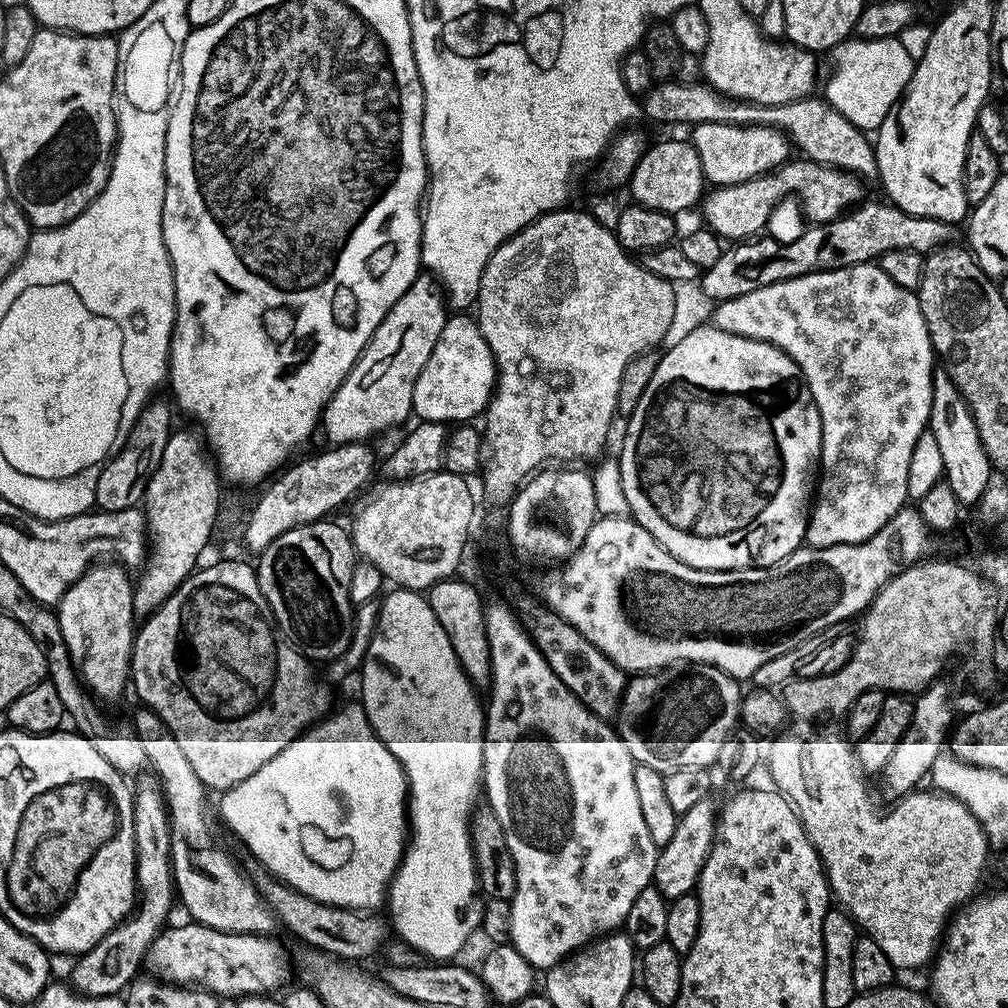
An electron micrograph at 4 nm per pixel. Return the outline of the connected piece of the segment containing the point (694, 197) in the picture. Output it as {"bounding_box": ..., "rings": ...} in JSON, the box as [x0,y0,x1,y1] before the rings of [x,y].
{"bounding_box":[631,139,706,214],"rings":[[[684,139],[664,140],[653,148],[651,145],[632,172],[631,188],[631,199],[643,208],[653,208],[669,214],[684,212],[692,207],[695,209],[705,195],[706,181],[702,164],[692,143]]]}

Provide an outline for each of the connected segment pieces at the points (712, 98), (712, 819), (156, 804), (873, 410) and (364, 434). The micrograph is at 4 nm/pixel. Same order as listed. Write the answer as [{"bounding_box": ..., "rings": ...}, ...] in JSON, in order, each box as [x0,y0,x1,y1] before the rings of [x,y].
[{"bounding_box":[642,78,876,178],"rings":[[[673,78],[670,80],[661,80],[653,83],[652,87],[649,88],[642,97],[642,112],[645,117],[648,115],[649,118],[652,119],[656,124],[688,124],[687,126],[695,126],[697,124],[705,124],[706,122],[722,122],[723,124],[761,124],[762,126],[770,126],[771,128],[777,128],[779,132],[787,134],[790,137],[791,143],[794,145],[795,151],[796,148],[798,151],[800,151],[797,153],[799,153],[801,157],[813,160],[814,163],[823,164],[824,166],[832,169],[840,169],[844,172],[855,173],[861,178],[867,178],[868,175],[871,177],[876,170],[876,149],[873,141],[869,139],[869,137],[865,135],[863,131],[852,125],[851,122],[846,119],[846,117],[838,112],[838,110],[832,108],[831,105],[828,104],[827,100],[824,98],[819,98],[819,100],[816,99],[817,97],[815,95],[811,95],[804,97],[802,100],[791,100],[789,104],[752,104],[749,100],[735,100],[729,96],[724,96],[721,92],[714,91],[714,89],[709,87],[706,82],[683,84],[683,82],[680,80]]]},{"bounding_box":[652,800,718,902],"rings":[[[703,800],[690,806],[690,810],[679,813],[670,842],[666,842],[666,846],[657,851],[652,884],[669,902],[679,896],[689,895],[700,881],[702,866],[712,853],[712,841],[716,838],[718,804],[715,804],[714,800]]]},{"bounding_box":[70,772,174,996],"rings":[[[144,772],[134,784],[133,804],[135,824],[135,872],[138,903],[134,914],[123,920],[98,946],[83,953],[72,968],[70,984],[79,995],[120,996],[133,980],[139,968],[143,969],[154,938],[169,923],[168,915],[174,902],[174,883],[171,866],[171,824],[168,823],[167,805],[159,780]]]},{"bounding_box":[710,262,934,548],"rings":[[[869,262],[846,266],[845,268],[835,268],[834,270],[824,270],[823,272],[811,272],[805,276],[790,278],[789,280],[779,280],[770,286],[750,290],[750,294],[721,300],[715,305],[710,324],[711,327],[718,330],[726,330],[730,334],[770,342],[781,348],[799,366],[801,377],[806,385],[807,395],[818,406],[818,414],[822,422],[822,442],[820,443],[820,458],[818,461],[818,472],[821,476],[820,485],[817,488],[815,485],[814,488],[814,503],[810,508],[808,529],[804,532],[807,547],[825,548],[839,544],[861,544],[874,534],[878,534],[878,530],[882,530],[882,526],[886,526],[886,522],[890,522],[890,518],[894,518],[894,514],[905,507],[908,500],[906,474],[910,474],[910,454],[914,454],[914,442],[918,442],[920,435],[926,431],[930,418],[934,353],[930,334],[926,330],[926,322],[922,318],[919,295],[898,286],[898,282],[891,280],[881,270],[879,263]]]},{"bounding_box":[322,274,449,445],"rings":[[[431,274],[417,276],[410,290],[382,318],[364,353],[324,407],[322,432],[324,428],[329,445],[371,441],[375,432],[384,432],[413,415],[414,382],[418,382],[418,374],[422,374],[422,366],[426,366],[449,315],[440,281]]]}]

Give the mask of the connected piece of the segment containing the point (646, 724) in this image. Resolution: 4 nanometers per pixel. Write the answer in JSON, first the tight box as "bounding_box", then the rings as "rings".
{"bounding_box":[614,664,742,773],"rings":[[[709,664],[669,666],[636,674],[627,681],[614,724],[620,741],[636,764],[670,773],[683,768],[711,769],[722,742],[740,719],[742,688],[737,681]]]}

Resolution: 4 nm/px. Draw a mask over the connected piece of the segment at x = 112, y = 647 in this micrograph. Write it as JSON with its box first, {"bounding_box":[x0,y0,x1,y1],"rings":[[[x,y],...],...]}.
{"bounding_box":[56,562,134,701],"rings":[[[97,562],[66,590],[56,617],[79,679],[97,701],[116,700],[130,684],[134,624],[133,581],[115,562]]]}

